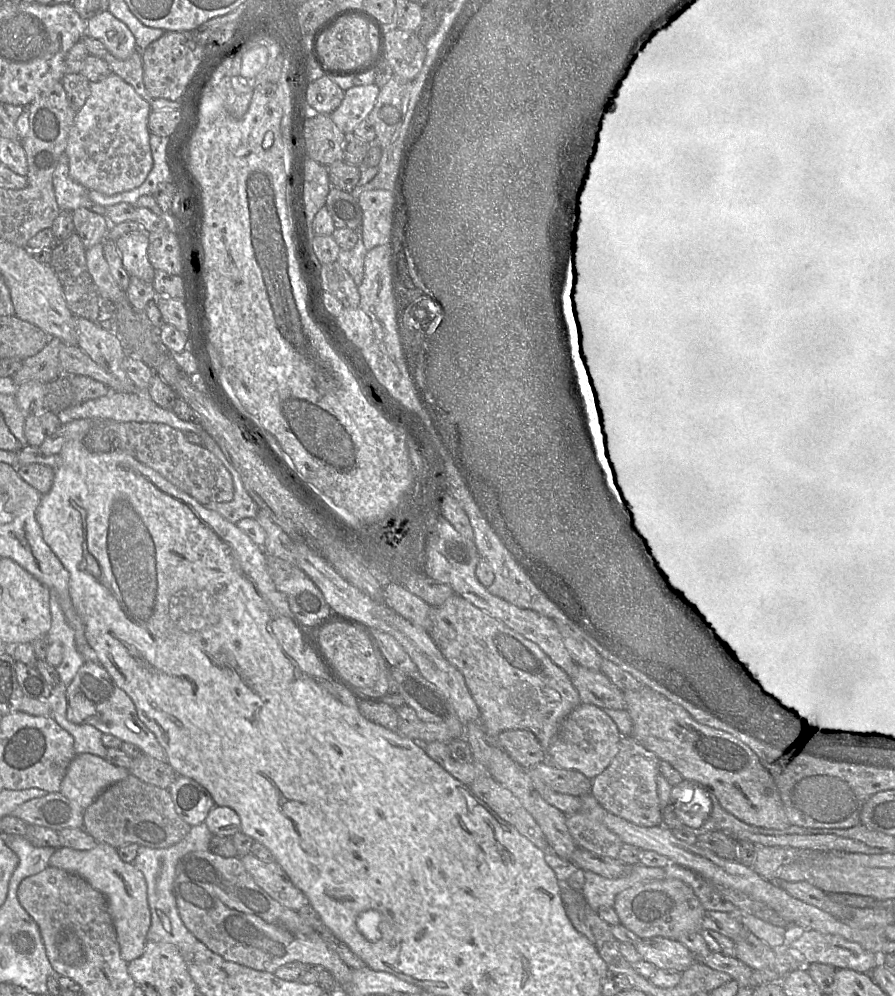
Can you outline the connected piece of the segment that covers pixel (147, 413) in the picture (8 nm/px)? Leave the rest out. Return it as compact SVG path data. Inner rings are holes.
M111 391L102 397L76 403L64 409L60 416L64 420L74 419L96 419L114 420L117 422L145 422L163 423L182 432L194 432L199 435L201 430L205 430L199 423L190 423L179 419L173 410L166 410L155 404L146 391L134 391L132 393Z

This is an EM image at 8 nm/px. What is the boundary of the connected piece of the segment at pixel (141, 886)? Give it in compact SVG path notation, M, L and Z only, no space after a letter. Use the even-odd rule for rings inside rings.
M98 843L91 850L59 847L51 855L49 866L81 876L106 897L117 933L120 955L127 963L144 953L146 936L151 925L151 911L145 877L133 863L124 862L115 847L107 843Z

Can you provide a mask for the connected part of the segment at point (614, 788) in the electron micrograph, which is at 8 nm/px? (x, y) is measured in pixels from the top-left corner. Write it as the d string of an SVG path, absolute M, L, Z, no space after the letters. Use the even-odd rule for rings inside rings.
M630 735L621 736L619 751L609 766L592 779L591 795L608 812L642 827L662 824L657 776L660 759Z

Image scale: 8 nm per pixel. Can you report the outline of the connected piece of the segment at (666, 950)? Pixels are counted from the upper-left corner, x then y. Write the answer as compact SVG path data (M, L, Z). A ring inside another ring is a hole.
M664 937L641 939L635 946L642 960L656 968L684 972L696 957L679 941Z

